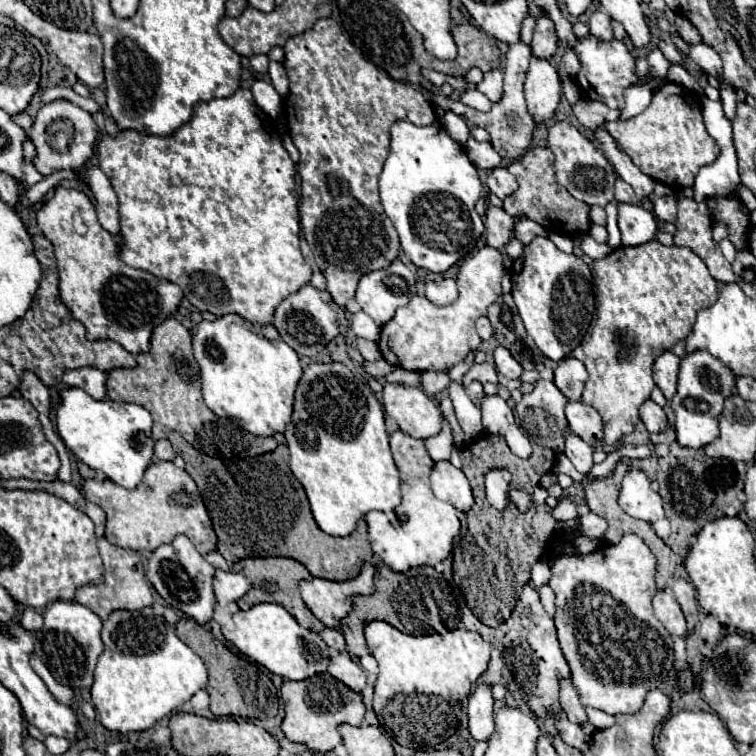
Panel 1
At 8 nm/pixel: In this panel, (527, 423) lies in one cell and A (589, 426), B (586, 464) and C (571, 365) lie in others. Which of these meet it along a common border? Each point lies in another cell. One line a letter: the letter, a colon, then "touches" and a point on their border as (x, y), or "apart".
A: touches (566, 417)
B: touches (564, 442)
C: touches (560, 391)

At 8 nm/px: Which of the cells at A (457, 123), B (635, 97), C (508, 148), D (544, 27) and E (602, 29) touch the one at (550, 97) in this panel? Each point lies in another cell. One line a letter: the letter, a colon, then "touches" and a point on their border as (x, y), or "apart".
A: apart
B: apart
C: touches (524, 94)
D: touches (541, 58)
E: apart

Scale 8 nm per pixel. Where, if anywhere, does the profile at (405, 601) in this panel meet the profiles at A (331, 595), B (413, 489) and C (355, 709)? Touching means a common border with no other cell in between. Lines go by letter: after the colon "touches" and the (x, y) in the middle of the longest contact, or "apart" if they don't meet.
A: touches (371, 592)
B: touches (398, 571)
C: apart

